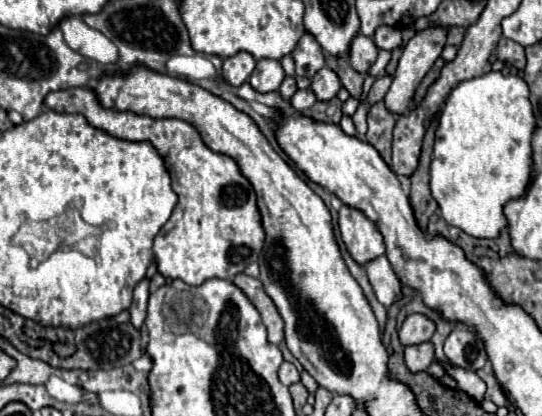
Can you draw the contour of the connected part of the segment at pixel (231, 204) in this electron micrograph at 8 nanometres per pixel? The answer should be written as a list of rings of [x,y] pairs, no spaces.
[[[71,87],[51,91],[43,107],[55,113],[81,113],[85,119],[119,139],[151,141],[165,157],[165,167],[173,181],[179,201],[155,237],[155,259],[159,273],[171,279],[183,279],[189,285],[201,285],[207,279],[233,279],[245,267],[257,261],[265,231],[257,209],[257,195],[249,179],[241,173],[235,159],[211,151],[193,125],[181,119],[153,119],[147,115],[107,111],[99,105],[89,87]]]

